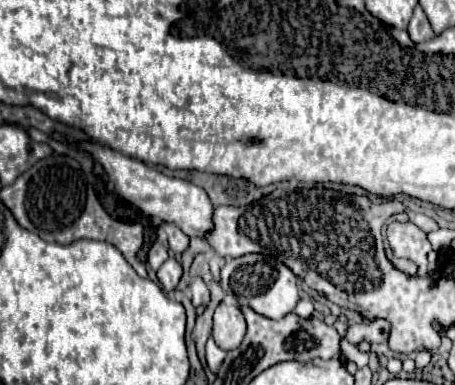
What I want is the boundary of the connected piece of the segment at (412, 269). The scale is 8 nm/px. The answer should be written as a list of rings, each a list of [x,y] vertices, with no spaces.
[[[386,250],[386,254],[388,254],[388,260],[398,268],[398,270],[402,270],[404,274],[410,274],[410,276],[414,276],[416,274],[416,266],[414,266],[414,262],[410,262],[410,260],[398,260],[390,250]]]

